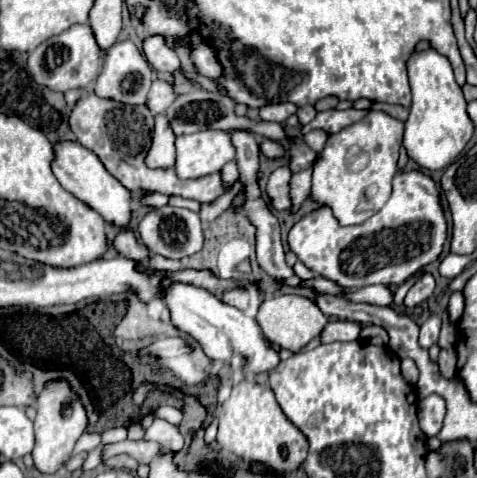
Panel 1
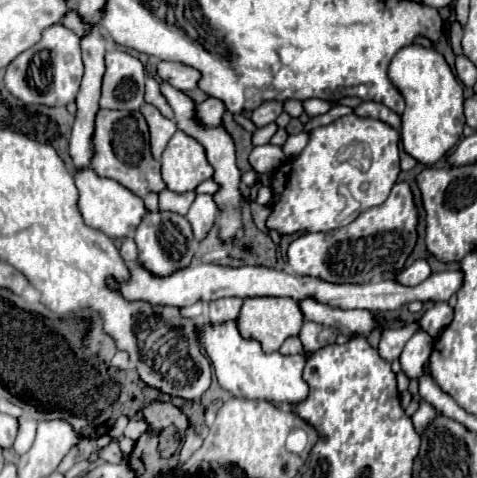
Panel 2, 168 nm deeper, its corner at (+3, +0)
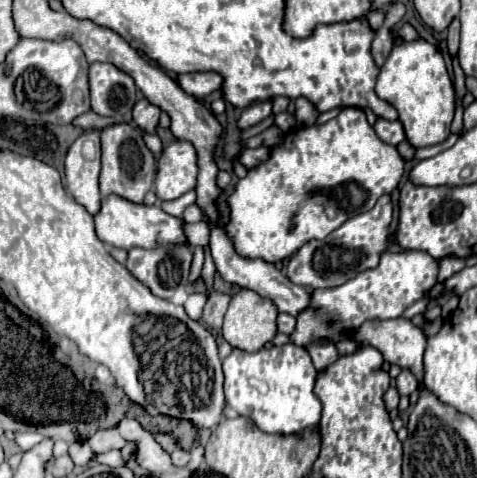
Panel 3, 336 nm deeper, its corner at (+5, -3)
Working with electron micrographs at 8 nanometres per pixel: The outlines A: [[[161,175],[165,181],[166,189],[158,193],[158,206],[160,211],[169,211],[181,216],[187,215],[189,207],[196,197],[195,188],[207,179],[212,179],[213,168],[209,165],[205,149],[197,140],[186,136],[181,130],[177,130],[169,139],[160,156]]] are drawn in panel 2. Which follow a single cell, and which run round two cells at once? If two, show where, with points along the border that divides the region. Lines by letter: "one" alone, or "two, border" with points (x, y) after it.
A: two, border (166, 189), (176, 193), (193, 191)

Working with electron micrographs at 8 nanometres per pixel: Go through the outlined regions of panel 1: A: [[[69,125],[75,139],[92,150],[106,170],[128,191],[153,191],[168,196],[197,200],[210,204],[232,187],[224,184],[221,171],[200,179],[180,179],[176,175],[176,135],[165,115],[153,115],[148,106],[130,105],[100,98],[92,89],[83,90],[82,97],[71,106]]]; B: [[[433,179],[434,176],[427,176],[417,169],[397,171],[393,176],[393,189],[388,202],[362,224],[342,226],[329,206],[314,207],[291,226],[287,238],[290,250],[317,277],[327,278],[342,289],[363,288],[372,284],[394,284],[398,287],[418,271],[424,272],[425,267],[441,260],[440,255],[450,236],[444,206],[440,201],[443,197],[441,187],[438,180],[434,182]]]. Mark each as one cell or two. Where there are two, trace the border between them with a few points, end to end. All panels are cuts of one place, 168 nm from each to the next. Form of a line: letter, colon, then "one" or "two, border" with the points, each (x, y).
A: two, border (155, 115), (150, 145), (144, 162), (151, 168), (174, 169)
B: one

